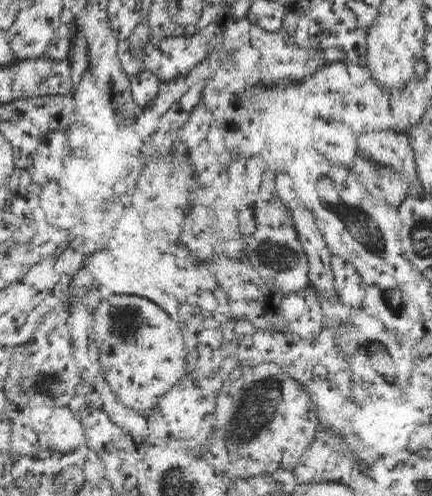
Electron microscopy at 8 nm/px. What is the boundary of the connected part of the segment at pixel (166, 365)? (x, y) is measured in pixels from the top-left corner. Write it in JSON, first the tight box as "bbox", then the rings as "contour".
{"bbox":[93,296,188,414],"contour":[[[114,296],[101,301],[93,313],[93,338],[99,352],[99,367],[120,403],[131,411],[147,414],[184,376],[188,354],[184,334],[176,329],[171,314],[140,297]]]}

